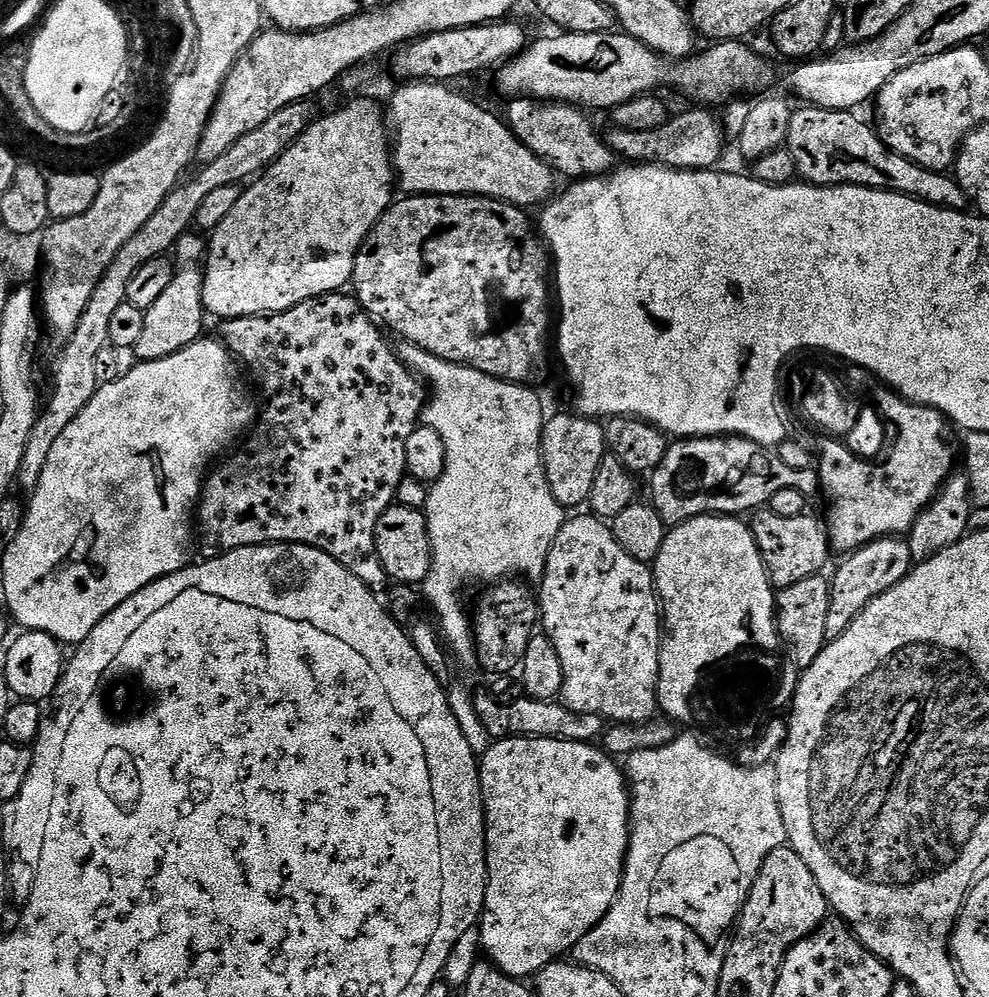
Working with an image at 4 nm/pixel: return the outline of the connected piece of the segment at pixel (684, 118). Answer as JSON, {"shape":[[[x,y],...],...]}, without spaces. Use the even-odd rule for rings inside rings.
{"shape":[[[692,106],[689,112],[669,115],[668,121],[654,130],[626,130],[613,127],[606,143],[621,161],[633,164],[660,164],[683,172],[706,172],[717,167],[724,152],[724,125],[717,113],[704,106]]]}

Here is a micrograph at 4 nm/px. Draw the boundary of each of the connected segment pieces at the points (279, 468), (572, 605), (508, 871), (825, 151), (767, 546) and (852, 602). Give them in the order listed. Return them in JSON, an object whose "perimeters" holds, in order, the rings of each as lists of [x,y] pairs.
{"perimeters":[[[[352,294],[321,296],[319,300],[308,300],[305,304],[299,304],[285,312],[275,312],[273,316],[247,316],[223,321],[219,326],[221,327],[219,335],[223,343],[228,345],[228,351],[245,369],[248,367],[256,375],[256,380],[264,391],[264,404],[262,400],[262,411],[254,428],[256,437],[249,442],[248,452],[238,453],[228,464],[221,463],[205,479],[198,505],[199,539],[201,536],[206,543],[220,548],[216,550],[221,553],[233,552],[239,548],[252,548],[255,544],[305,544],[330,554],[330,558],[334,558],[347,572],[357,576],[366,587],[377,594],[383,593],[383,588],[389,587],[390,581],[376,553],[376,527],[378,518],[382,518],[385,510],[392,507],[399,484],[406,477],[407,442],[417,430],[424,414],[425,385],[417,379],[411,368],[400,361],[397,349],[388,345],[389,337],[382,331],[381,325],[365,312],[359,300]]],[[[591,514],[565,519],[558,538],[554,538],[554,546],[548,555],[548,561],[544,567],[544,574],[538,581],[538,607],[540,609],[539,623],[542,625],[543,635],[554,642],[558,650],[558,658],[562,658],[562,674],[564,675],[564,690],[562,702],[570,710],[582,714],[598,714],[605,721],[618,724],[643,724],[657,715],[656,687],[658,686],[658,674],[660,673],[660,646],[662,643],[662,605],[656,594],[656,582],[654,572],[649,565],[638,562],[618,546],[611,527],[605,521],[597,520]]],[[[514,736],[510,740],[489,743],[484,756],[479,757],[481,790],[484,795],[485,846],[488,850],[488,885],[485,890],[483,915],[478,927],[483,951],[487,959],[506,975],[517,978],[535,977],[544,967],[559,961],[563,952],[571,953],[576,943],[606,918],[620,893],[624,877],[624,863],[628,857],[630,835],[630,785],[615,759],[592,744],[551,740],[533,736]]],[[[800,106],[792,113],[786,147],[794,158],[799,179],[817,186],[853,184],[914,196],[917,200],[939,208],[969,207],[966,193],[960,189],[955,175],[931,172],[890,150],[880,141],[875,127],[856,117],[855,111],[835,112],[829,108]]],[[[769,510],[757,511],[752,518],[750,527],[758,542],[768,576],[772,579],[773,589],[794,586],[794,582],[803,582],[805,578],[821,575],[825,571],[830,545],[825,525],[821,521],[819,524],[811,514],[782,518]]],[[[885,538],[865,544],[859,551],[845,555],[836,572],[831,577],[832,593],[830,594],[830,614],[826,614],[826,641],[842,638],[846,630],[882,594],[894,586],[898,586],[908,577],[914,567],[912,551],[904,538]]]]}

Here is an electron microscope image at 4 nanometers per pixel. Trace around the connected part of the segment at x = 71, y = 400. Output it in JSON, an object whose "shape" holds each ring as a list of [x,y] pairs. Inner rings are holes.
{"shape":[[[307,99],[290,106],[282,106],[282,110],[266,118],[266,122],[258,126],[258,130],[250,130],[250,134],[238,138],[238,142],[234,142],[234,146],[230,146],[226,154],[205,163],[204,169],[193,180],[185,179],[177,186],[164,199],[162,206],[154,210],[154,218],[150,218],[150,222],[146,222],[146,226],[142,226],[142,230],[138,230],[138,234],[134,234],[134,238],[130,238],[130,242],[122,246],[122,250],[118,252],[114,262],[110,262],[106,274],[94,288],[94,294],[90,294],[90,302],[74,334],[63,345],[64,353],[61,354],[60,361],[56,364],[56,373],[52,376],[52,397],[49,400],[47,397],[46,407],[36,419],[34,430],[30,430],[30,442],[26,446],[26,454],[22,458],[22,466],[17,476],[19,487],[22,486],[26,492],[35,490],[54,442],[65,433],[66,426],[69,426],[74,418],[78,418],[82,410],[86,410],[90,398],[94,398],[94,394],[99,390],[102,383],[100,355],[103,354],[104,348],[109,347],[110,321],[117,313],[118,306],[128,303],[130,281],[134,279],[136,271],[146,266],[146,262],[159,256],[168,256],[175,249],[181,236],[195,225],[198,206],[202,206],[202,202],[210,194],[214,194],[214,190],[231,184],[240,186],[251,181],[270,167],[287,148],[294,146],[296,139],[318,118],[318,111],[316,112],[312,103],[311,99]]]}

